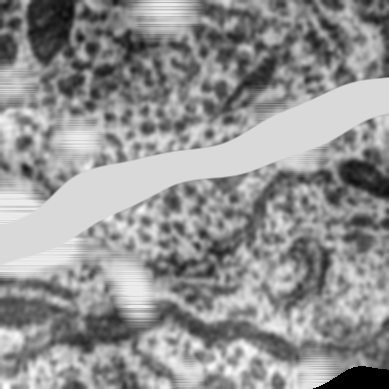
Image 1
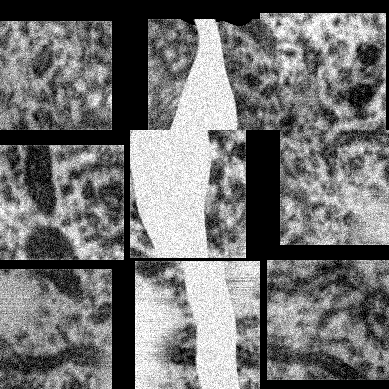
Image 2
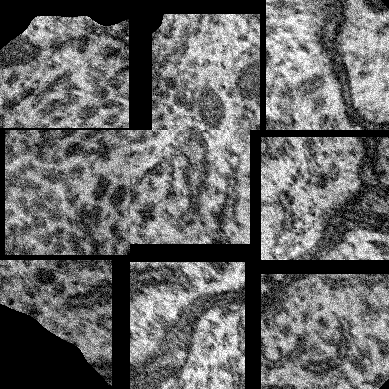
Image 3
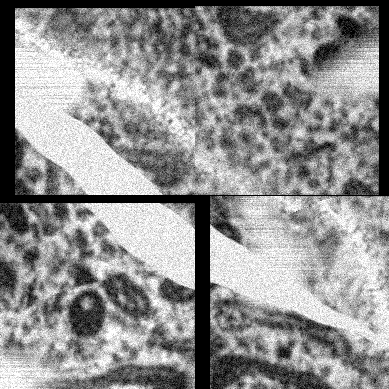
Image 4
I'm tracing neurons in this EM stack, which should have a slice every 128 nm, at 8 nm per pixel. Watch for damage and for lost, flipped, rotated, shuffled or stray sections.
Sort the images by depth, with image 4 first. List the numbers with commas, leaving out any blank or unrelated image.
4, 2, 1, 3

